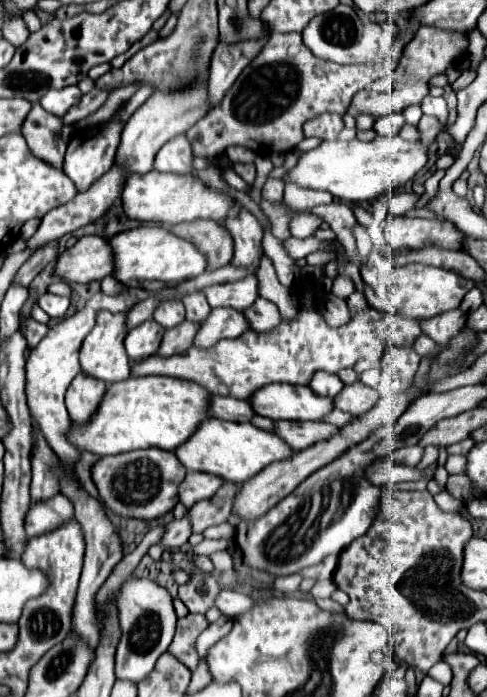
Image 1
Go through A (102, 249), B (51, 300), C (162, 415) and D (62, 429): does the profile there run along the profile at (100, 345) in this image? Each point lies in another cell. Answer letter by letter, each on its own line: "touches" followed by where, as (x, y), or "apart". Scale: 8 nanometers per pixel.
A: apart
B: apart
C: touches (119, 380)
D: touches (92, 328)

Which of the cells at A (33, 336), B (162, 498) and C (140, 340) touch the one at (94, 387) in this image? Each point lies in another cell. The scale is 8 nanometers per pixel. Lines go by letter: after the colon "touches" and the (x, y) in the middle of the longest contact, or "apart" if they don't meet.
A: apart
B: apart
C: apart

